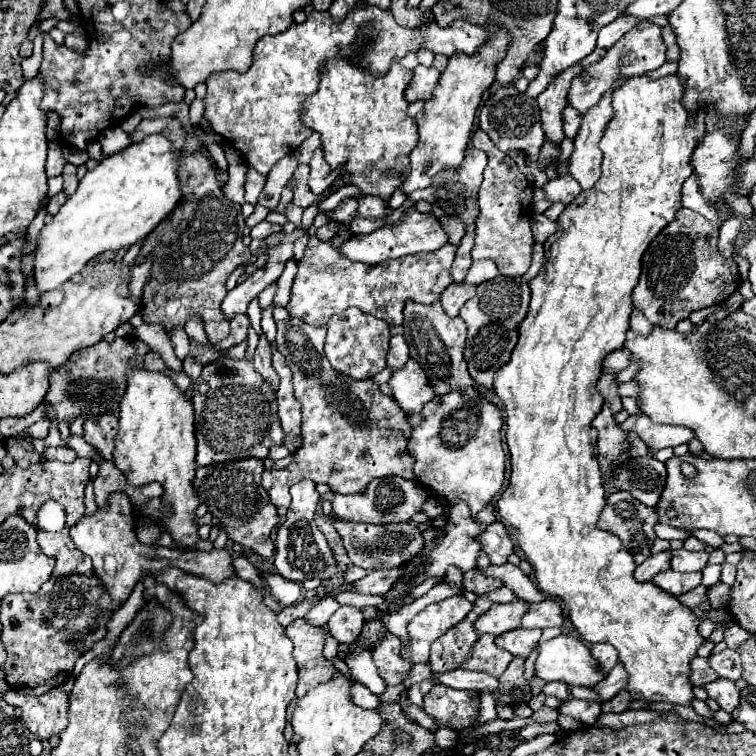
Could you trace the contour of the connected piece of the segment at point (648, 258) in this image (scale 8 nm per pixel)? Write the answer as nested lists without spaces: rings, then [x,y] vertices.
[[[679,209],[675,215],[675,221],[671,221],[649,245],[649,249],[643,255],[643,271],[639,277],[637,287],[633,289],[633,305],[643,311],[643,315],[653,323],[661,325],[665,329],[675,329],[675,325],[689,317],[691,311],[725,303],[739,287],[739,271],[733,259],[725,259],[717,249],[717,231],[721,223],[707,221],[703,215],[691,211],[691,209]]]

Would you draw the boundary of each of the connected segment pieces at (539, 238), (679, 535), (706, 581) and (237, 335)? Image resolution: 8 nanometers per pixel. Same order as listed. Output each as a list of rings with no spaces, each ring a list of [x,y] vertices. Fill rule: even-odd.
[[[535,215],[533,221],[531,221],[531,229],[533,229],[535,241],[537,241],[537,243],[545,243],[547,237],[557,231],[557,221],[547,219],[545,215]]]
[[[657,521],[657,537],[659,539],[667,539],[667,541],[671,541],[671,539],[685,541],[689,537],[689,533],[687,531],[681,531],[681,529],[673,529],[669,525],[661,525],[661,521]]]
[[[707,565],[701,573],[703,573],[701,585],[709,589],[709,587],[713,587],[719,581],[719,577],[721,577],[721,565]]]
[[[247,315],[231,317],[231,333],[229,333],[229,337],[225,341],[221,341],[221,345],[215,345],[215,349],[227,349],[227,347],[233,347],[239,341],[247,339],[247,325],[249,325]]]

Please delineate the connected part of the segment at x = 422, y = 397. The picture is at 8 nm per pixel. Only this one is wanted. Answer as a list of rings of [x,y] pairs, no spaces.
[[[409,359],[403,369],[393,371],[389,387],[393,389],[393,397],[405,413],[419,413],[423,405],[435,397],[429,379],[413,359]]]

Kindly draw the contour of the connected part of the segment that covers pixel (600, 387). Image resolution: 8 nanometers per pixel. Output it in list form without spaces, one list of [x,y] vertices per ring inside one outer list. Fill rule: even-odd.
[[[601,375],[599,383],[597,383],[597,391],[603,395],[605,403],[609,405],[611,413],[617,415],[623,407],[621,407],[621,397],[617,395],[617,383],[615,383],[615,375]]]

